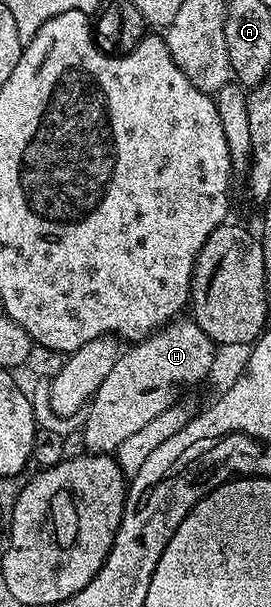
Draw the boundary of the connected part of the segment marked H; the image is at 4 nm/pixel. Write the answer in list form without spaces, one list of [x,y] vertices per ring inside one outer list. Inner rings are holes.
[[[183,320],[167,322],[162,329],[156,329],[120,352],[116,365],[86,407],[87,418],[81,421],[83,441],[90,452],[114,454],[129,435],[141,431],[145,423],[157,419],[161,411],[176,404],[179,389],[195,385],[210,375],[217,346],[196,321]]]

